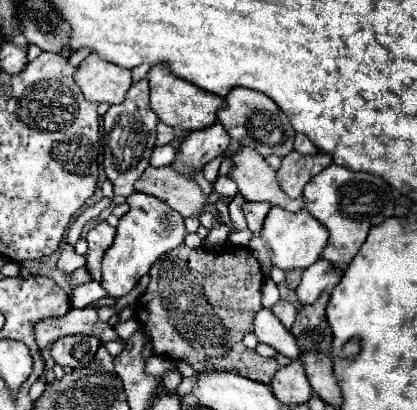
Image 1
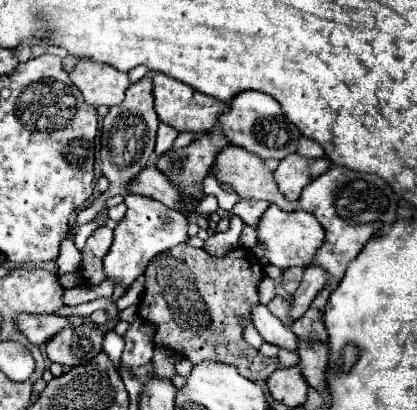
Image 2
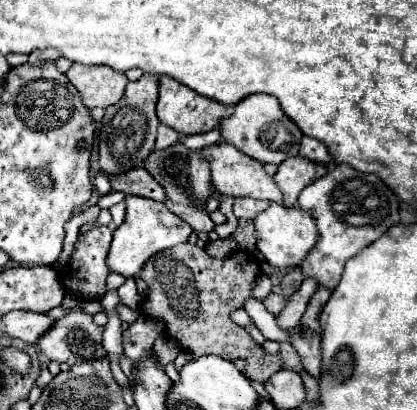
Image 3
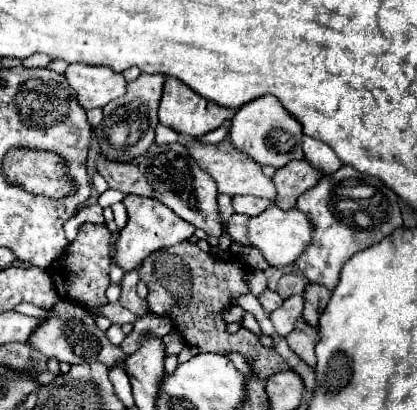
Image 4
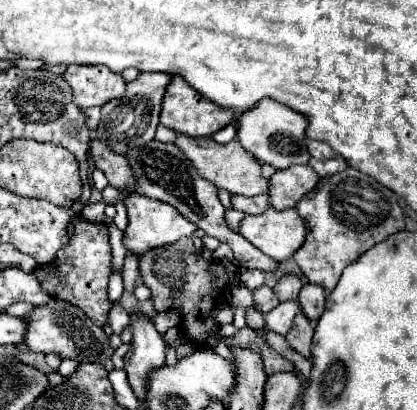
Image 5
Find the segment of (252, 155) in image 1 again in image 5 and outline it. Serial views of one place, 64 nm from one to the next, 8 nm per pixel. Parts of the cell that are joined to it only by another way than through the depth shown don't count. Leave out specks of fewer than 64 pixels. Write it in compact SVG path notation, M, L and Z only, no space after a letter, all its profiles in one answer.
M178 134L176 146L188 156L188 160L192 160L192 164L196 166L200 176L214 182L218 188L228 190L230 194L258 196L258 194L268 194L268 190L270 190L270 182L262 176L258 160L250 152L240 148L240 144L236 140L232 140L228 144L218 144L212 138L190 138L190 136Z

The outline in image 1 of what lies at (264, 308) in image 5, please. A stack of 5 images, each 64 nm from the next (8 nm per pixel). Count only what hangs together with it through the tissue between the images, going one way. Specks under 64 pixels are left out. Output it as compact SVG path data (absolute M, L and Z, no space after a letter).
M280 300L278 304L274 304L272 306L272 312L276 314L276 318L290 330L292 328L292 322L294 322L294 318L296 318L296 306L294 304L290 304L290 302L286 302L286 300Z

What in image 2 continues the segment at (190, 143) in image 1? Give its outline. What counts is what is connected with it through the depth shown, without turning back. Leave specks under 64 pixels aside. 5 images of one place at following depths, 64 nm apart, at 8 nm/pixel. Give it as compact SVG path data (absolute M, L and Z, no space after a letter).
M216 128L208 134L196 136L194 142L182 150L158 156L154 164L162 172L168 172L168 176L172 176L176 184L182 184L184 196L194 196L194 200L200 200L204 196L202 180L206 178L210 166L214 164L216 154L226 144L228 140L224 138L224 132Z

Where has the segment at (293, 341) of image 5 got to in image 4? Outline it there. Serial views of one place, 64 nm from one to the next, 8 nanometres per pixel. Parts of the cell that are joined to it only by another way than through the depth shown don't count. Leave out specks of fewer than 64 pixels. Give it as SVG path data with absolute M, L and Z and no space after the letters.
M300 318L296 322L296 328L292 334L286 336L288 340L288 346L310 366L310 368L316 368L316 354L314 354L314 348L316 348L316 342L318 342L318 330L304 324L304 320Z

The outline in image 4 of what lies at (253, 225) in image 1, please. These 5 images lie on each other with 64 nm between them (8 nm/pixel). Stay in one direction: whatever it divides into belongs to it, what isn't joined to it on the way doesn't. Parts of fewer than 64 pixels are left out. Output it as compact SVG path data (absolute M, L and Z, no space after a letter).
M236 196L236 198L232 198L232 206L234 206L234 212L238 212L238 214L256 216L270 206L270 200L262 200L262 198L254 198L254 196Z

